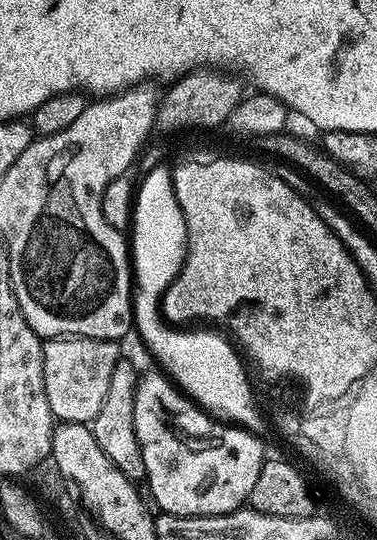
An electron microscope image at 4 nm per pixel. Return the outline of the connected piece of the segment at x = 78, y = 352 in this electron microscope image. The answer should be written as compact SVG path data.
M62 337L46 339L43 349L43 385L54 420L63 423L92 424L107 398L115 365L123 359L112 339Z

